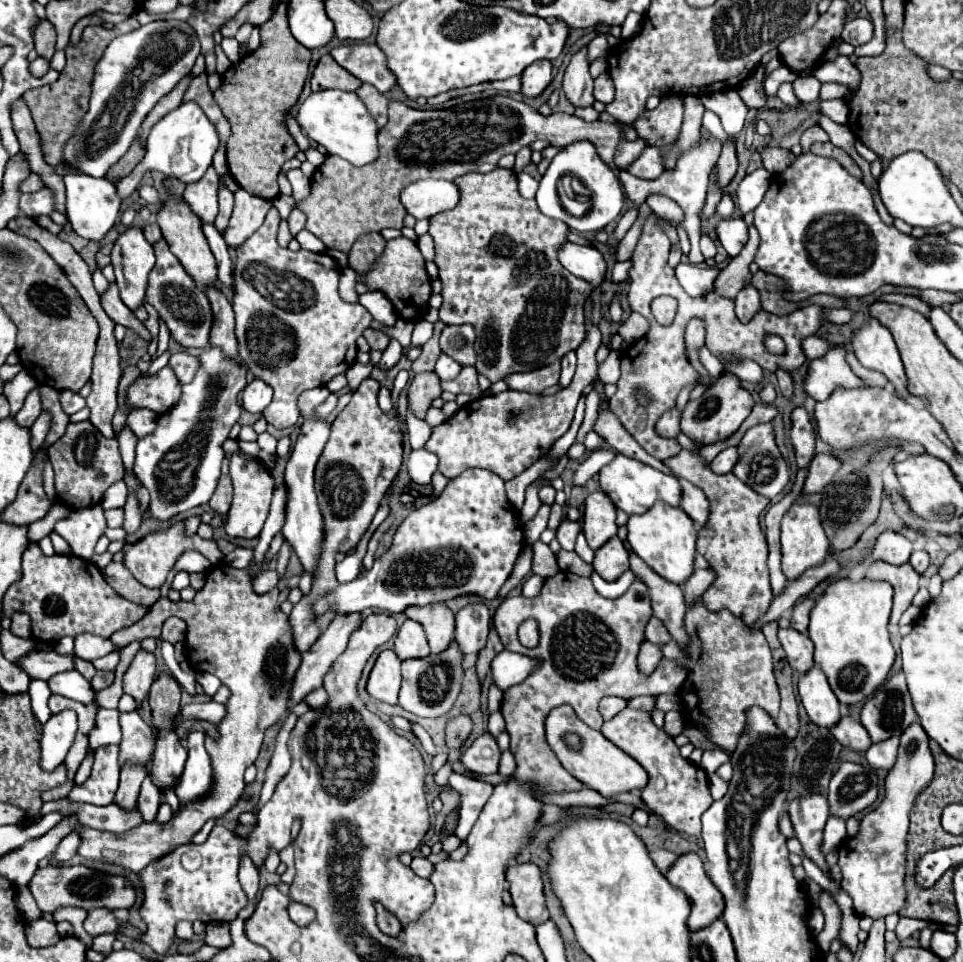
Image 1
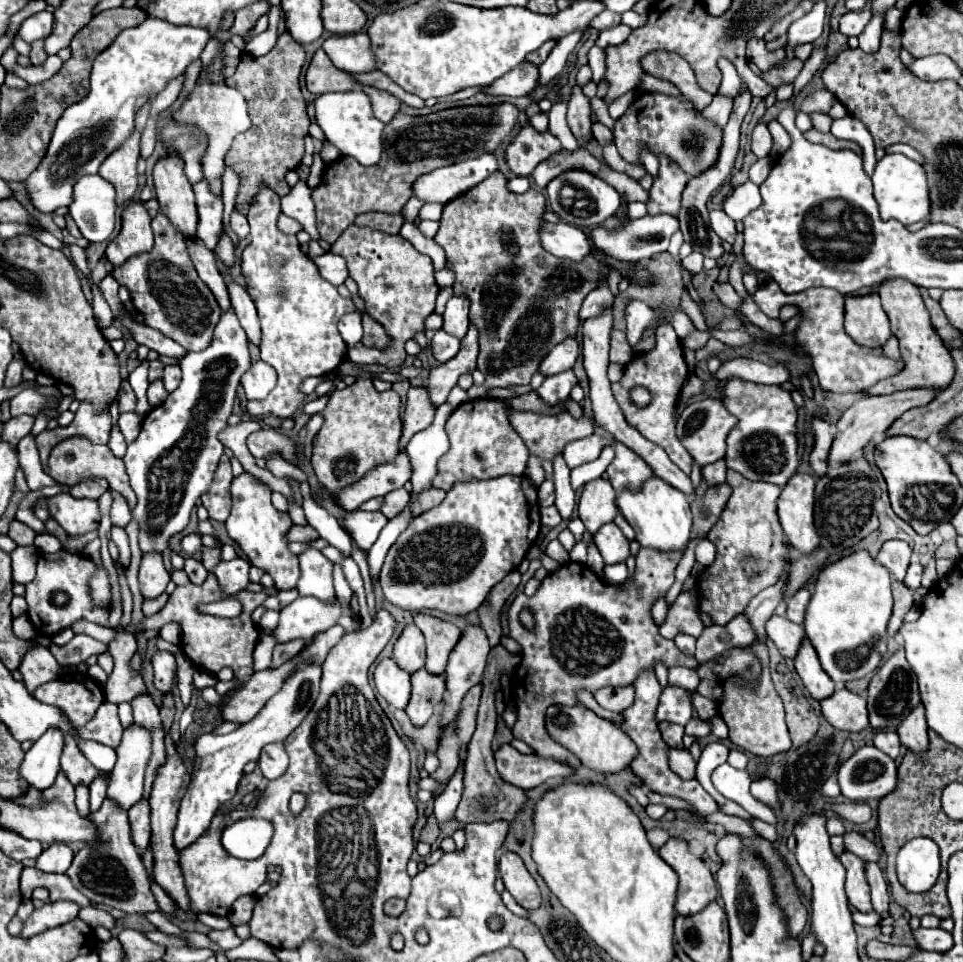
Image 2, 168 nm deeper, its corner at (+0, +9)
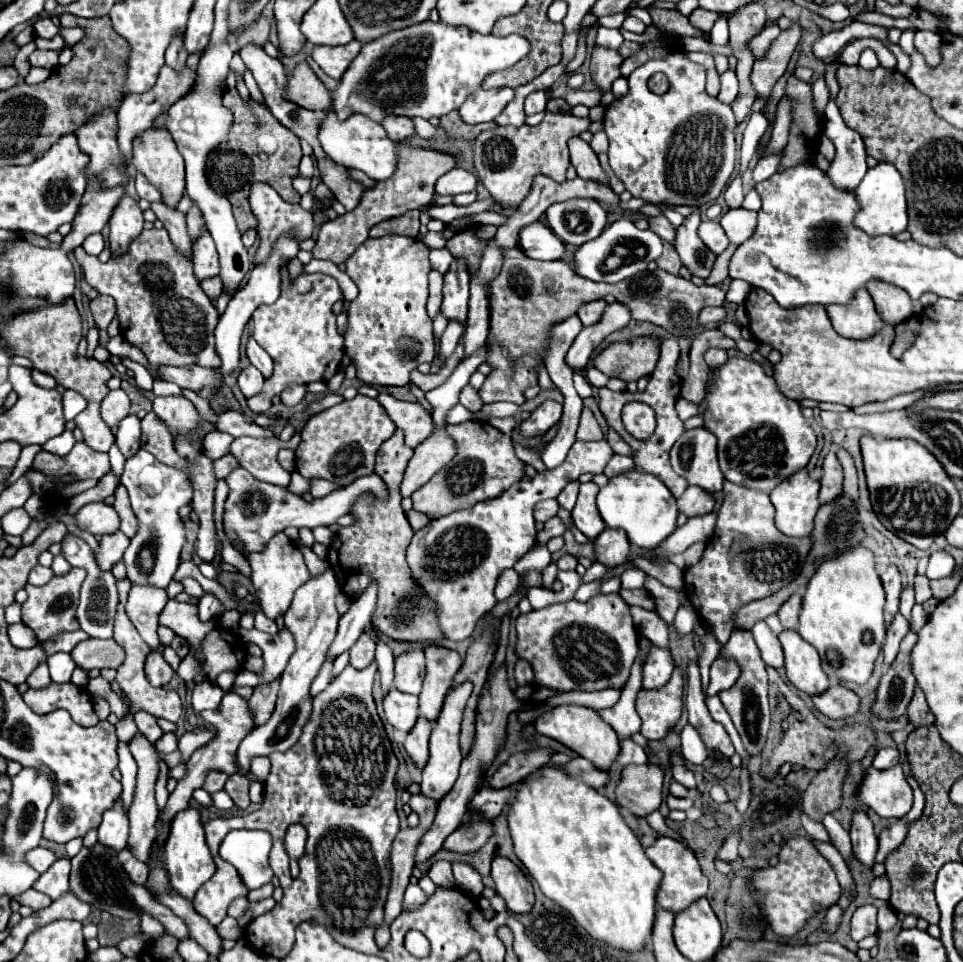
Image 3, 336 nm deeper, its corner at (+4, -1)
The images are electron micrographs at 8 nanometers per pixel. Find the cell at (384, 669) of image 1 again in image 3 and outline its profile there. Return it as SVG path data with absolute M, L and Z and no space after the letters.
M391 687L389 693L385 693L383 709L385 709L387 721L395 729L405 731L405 733L413 727L413 723L419 717L419 701L417 701L417 697L405 695L405 693L397 691L395 687Z

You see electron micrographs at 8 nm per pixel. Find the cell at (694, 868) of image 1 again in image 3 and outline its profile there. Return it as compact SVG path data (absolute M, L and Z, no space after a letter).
M659 837L651 847L645 849L645 853L655 863L655 867L659 867L663 871L663 881L661 881L661 887L657 891L659 907L663 907L667 911L673 911L677 915L677 913L685 911L697 899L707 895L709 881L703 875L699 863L695 859L695 853L687 845L671 839L671 837Z

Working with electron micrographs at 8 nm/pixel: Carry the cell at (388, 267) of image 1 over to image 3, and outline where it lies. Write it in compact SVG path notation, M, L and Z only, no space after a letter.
M411 237L367 239L349 255L345 269L359 287L357 299L347 309L349 327L345 333L345 351L355 361L357 379L367 385L407 385L409 373L423 361L431 363L437 355L431 319L425 311L429 249Z

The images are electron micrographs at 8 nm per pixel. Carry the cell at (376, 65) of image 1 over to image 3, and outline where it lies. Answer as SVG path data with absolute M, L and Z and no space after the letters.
M353 39L351 43L339 47L315 47L313 59L329 77L341 79L359 51L361 51L361 41Z

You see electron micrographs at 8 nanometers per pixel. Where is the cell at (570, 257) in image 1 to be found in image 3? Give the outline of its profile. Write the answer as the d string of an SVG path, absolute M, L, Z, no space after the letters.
M539 221L521 229L519 245L527 257L541 261L563 259L567 253L567 245L561 243L561 239L557 239L557 235L553 235L553 231Z

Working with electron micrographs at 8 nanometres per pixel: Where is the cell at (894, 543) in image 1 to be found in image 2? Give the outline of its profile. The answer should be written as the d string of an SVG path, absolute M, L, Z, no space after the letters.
M887 541L877 555L877 561L891 571L895 581L903 581L905 571L909 567L909 559L911 547L905 541Z

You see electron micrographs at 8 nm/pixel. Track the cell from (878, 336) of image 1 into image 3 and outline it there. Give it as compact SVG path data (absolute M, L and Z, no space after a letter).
M859 289L853 303L829 305L825 309L833 321L835 331L847 339L869 339L883 327L883 321L879 319L867 289Z

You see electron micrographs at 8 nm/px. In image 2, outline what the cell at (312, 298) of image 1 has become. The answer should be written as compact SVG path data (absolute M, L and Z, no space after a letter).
M261 185L247 215L251 243L243 251L241 271L261 319L261 359L277 371L275 389L261 401L247 401L247 411L251 415L273 413L287 419L303 405L305 395L299 393L303 379L331 373L345 361L347 345L337 331L337 323L345 313L355 311L355 305L351 299L343 299L337 287L319 275L313 261L299 249L295 235L279 231L279 215L279 195L271 187Z

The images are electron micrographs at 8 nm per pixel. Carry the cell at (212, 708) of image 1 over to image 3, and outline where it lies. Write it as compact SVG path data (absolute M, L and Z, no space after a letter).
M121 795L113 801L113 807L103 813L103 821L99 825L99 839L103 845L121 851L127 845L129 835L129 817L125 813Z

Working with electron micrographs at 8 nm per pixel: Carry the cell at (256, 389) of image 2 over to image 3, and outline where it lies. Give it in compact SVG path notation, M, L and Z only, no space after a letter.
M247 365L245 369L241 369L239 373L239 379L237 379L237 385L241 389L241 393L249 399L257 393L261 393L261 387L265 383L265 377L261 375L261 371L257 371L253 365Z

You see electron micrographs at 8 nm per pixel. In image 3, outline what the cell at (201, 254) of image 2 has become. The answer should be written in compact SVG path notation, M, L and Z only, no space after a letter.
M151 203L151 209L155 211L155 215L163 223L163 227L169 231L177 251L181 255L189 257L193 243L191 243L191 237L187 233L187 223L185 223L187 219L185 219L185 215L175 211L175 209L171 209L171 207L167 207L167 205L163 205L163 203Z

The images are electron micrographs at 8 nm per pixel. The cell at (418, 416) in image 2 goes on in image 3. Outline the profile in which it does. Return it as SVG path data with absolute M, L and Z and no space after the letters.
M395 429L393 437L389 437L379 451L391 451L391 471L383 463L379 463L379 475L385 479L385 483L391 489L391 497L381 503L379 507L369 507L369 511L353 511L357 515L357 523L351 527L341 527L335 535L335 541L329 549L329 565L335 569L335 575L343 587L343 591L355 599L363 593L363 589L375 579L379 583L379 601L377 611L373 613L373 627L393 639L403 641L427 641L435 643L443 633L439 631L435 613L433 613L433 601L413 583L409 575L409 567L405 563L405 549L413 537L413 529L405 517L405 511L401 507L401 495L399 495L399 483L403 479L403 471L413 457L411 447L405 447L405 435L401 435L401 429Z

